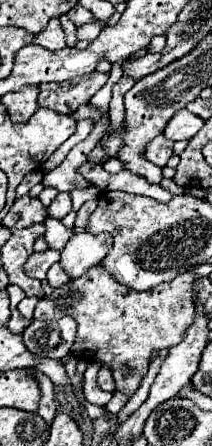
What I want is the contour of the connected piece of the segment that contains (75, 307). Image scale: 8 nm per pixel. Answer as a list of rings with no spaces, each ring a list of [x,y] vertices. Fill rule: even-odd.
[[[101,262],[89,268],[89,274],[75,278],[69,288],[55,288],[49,298],[41,298],[35,306],[37,320],[57,320],[61,316],[71,316],[77,322],[77,338],[73,344],[73,354],[83,360],[109,364],[115,376],[119,392],[133,396],[139,388],[141,378],[147,374],[151,362],[151,352],[159,348],[177,346],[185,336],[185,330],[195,318],[193,306],[193,282],[195,272],[187,270],[175,280],[155,286],[153,290],[129,290],[121,286]],[[123,368],[129,370],[129,376],[123,374]]]

